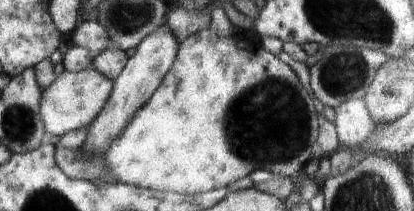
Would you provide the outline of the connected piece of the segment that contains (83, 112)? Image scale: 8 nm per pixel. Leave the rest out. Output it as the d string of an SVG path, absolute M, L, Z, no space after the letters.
M95 65L89 66L79 73L71 73L64 70L56 82L45 90L45 100L42 105L43 117L50 140L56 140L61 136L66 136L68 132L89 128L96 122L105 106L109 104L113 97L115 81Z

